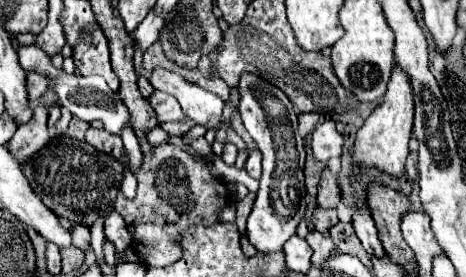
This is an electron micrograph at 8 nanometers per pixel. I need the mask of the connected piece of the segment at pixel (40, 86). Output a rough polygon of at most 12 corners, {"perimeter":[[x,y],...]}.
{"perimeter":[[28,73],[28,101],[34,103],[48,91],[42,75]]}

